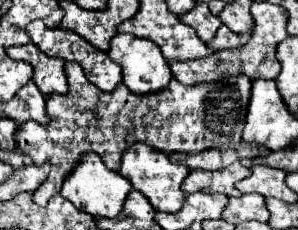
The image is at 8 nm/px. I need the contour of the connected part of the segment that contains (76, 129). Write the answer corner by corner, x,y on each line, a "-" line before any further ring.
66,62
64,70
70,90
68,94
48,96
46,110
50,114
50,124
42,126
28,122
16,132
18,150
30,154
36,164
52,164
46,182
34,192
34,202
38,206
48,204
48,200
60,192
64,178
76,168
82,156
92,150
100,152
102,162
110,170
118,170
122,152
134,142
144,142
162,152
190,154
206,148
228,148
242,142
246,108
252,92
252,80
248,80
248,76
232,76
228,80
194,86
184,86
172,78
160,92
134,94
124,84
118,84
114,92
100,92
88,82
76,62

